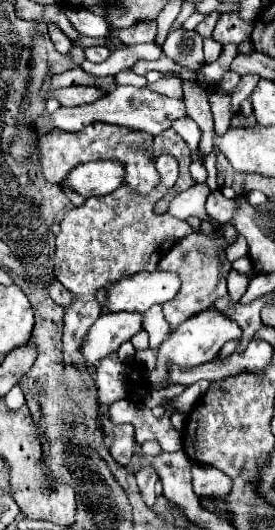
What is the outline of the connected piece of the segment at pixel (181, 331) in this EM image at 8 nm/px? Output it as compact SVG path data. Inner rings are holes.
M209 307L207 311L199 311L197 315L191 315L187 321L183 321L157 349L157 367L153 371L147 371L147 383L155 383L155 381L165 381L167 379L167 363L177 363L181 367L197 367L203 365L207 361L211 361L213 357L217 357L219 349L223 347L225 341L229 339L237 339L241 335L241 329L237 327L235 321L231 321L227 315L223 315L221 311L217 311L215 307Z

